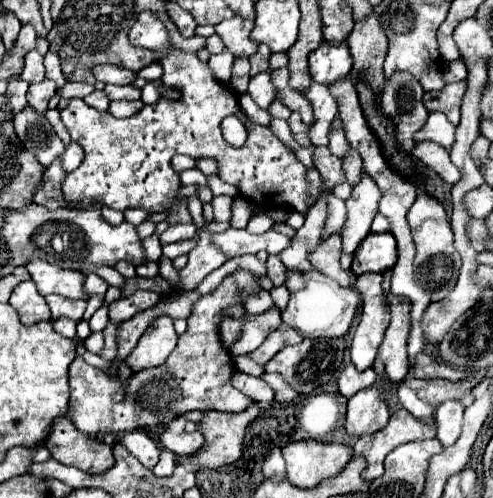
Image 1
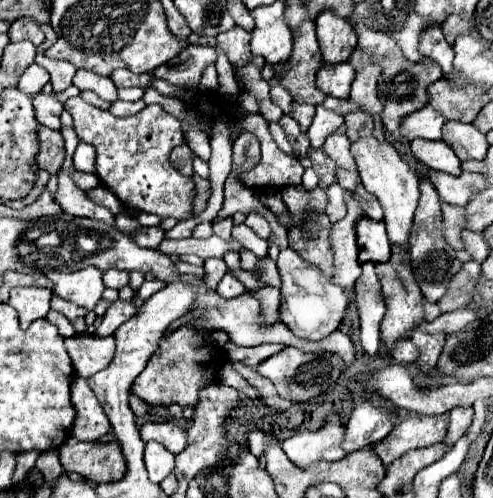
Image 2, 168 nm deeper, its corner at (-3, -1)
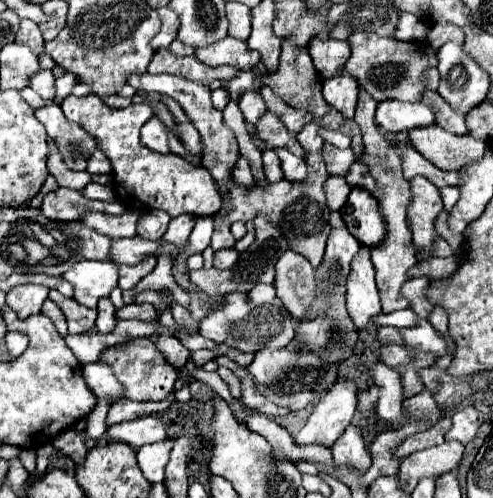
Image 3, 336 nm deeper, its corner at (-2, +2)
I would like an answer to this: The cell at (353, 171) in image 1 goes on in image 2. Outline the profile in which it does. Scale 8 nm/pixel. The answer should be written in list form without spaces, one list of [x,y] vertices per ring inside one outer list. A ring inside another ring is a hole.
[[[338,170],[336,172],[336,184],[340,184],[344,190],[354,192],[358,186],[358,172],[348,172],[348,170]]]

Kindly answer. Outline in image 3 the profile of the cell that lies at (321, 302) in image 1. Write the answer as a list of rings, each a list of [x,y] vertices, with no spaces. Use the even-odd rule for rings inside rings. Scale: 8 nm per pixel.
[[[287,249],[275,265],[275,289],[291,317],[297,321],[307,319],[307,311],[317,295],[311,263],[303,255]]]

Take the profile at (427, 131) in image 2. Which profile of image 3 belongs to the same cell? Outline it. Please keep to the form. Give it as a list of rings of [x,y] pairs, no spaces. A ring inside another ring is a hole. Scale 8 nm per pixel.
[[[383,101],[377,105],[377,125],[385,131],[411,131],[417,127],[429,127],[435,123],[435,115],[425,103],[399,103],[399,101]]]

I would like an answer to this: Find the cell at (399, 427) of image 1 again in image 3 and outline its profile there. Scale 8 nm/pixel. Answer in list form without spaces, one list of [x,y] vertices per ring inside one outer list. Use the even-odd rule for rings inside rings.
[[[441,417],[435,425],[415,433],[415,435],[409,435],[405,437],[399,447],[395,449],[393,457],[397,459],[403,459],[415,451],[421,451],[421,449],[427,449],[427,447],[435,447],[439,443],[443,443],[443,435],[447,433],[447,429],[451,427],[451,417]]]

